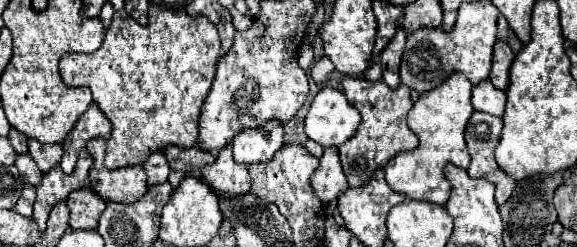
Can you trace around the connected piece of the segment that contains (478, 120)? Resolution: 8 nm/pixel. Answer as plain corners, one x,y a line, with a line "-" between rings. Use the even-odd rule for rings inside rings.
473,112
467,130
465,130
465,142
471,154
471,164
467,174
473,178
487,178
495,184
495,200
497,204
503,204
517,180
513,180
509,174
501,172
499,164
495,162
495,148
501,136
501,128
503,128
503,120
497,116
489,116
485,112

